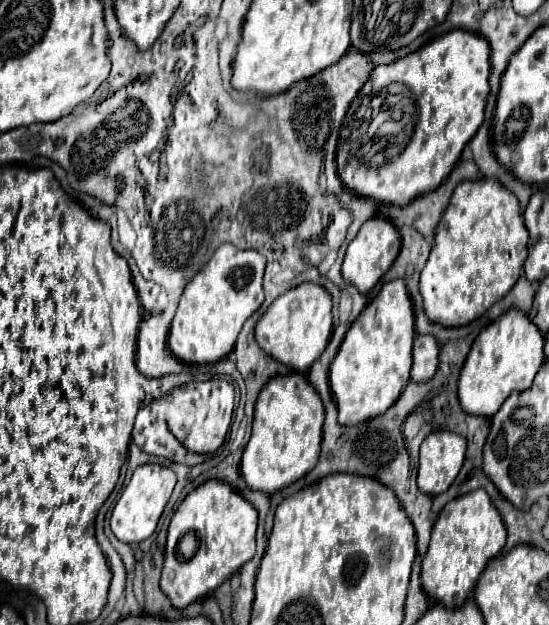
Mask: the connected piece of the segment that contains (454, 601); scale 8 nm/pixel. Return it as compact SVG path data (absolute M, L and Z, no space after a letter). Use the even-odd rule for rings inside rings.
M479 488L469 494L457 496L441 510L431 532L431 542L423 560L421 574L425 594L429 594L429 598L447 608L461 606L471 594L473 586L477 584L477 578L485 568L485 562L501 554L505 546L505 536L507 530L501 520L501 514L493 506L485 490Z

